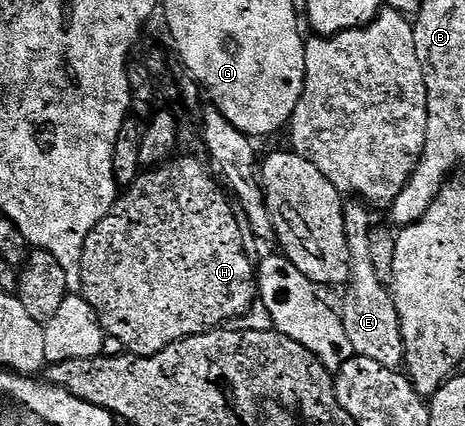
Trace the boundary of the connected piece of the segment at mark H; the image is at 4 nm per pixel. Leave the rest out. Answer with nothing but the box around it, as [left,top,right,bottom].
[80,156,256,358]

